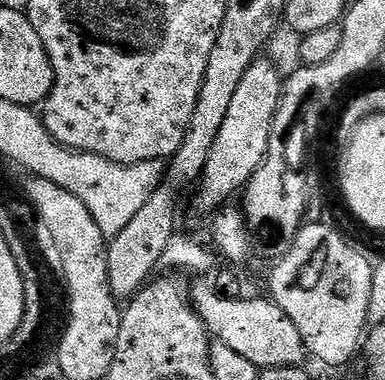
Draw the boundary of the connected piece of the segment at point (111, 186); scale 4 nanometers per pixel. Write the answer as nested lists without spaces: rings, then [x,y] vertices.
[[[97,154],[93,158],[72,158],[72,162],[68,162],[68,170],[64,170],[64,184],[61,190],[69,190],[74,196],[78,196],[86,204],[92,215],[96,217],[100,230],[106,236],[115,236],[122,232],[134,216],[138,215],[139,210],[148,203],[150,195],[161,183],[165,170],[166,166],[163,161],[140,162],[137,166],[123,166],[117,162],[106,160]]]

